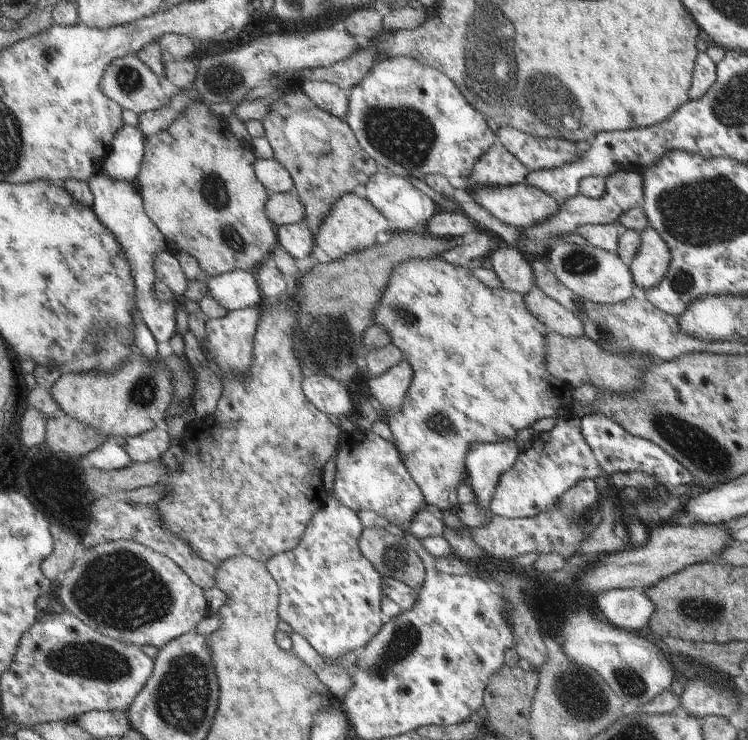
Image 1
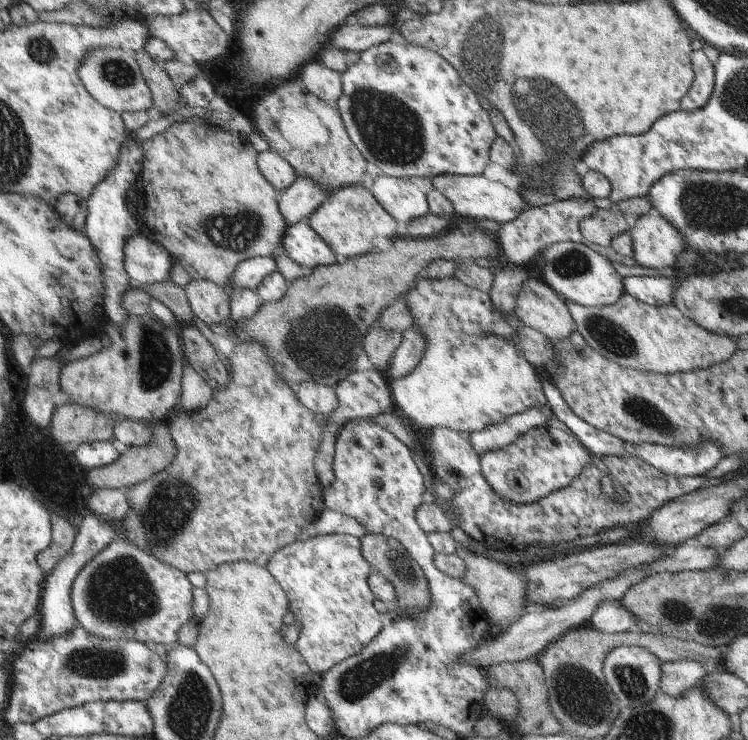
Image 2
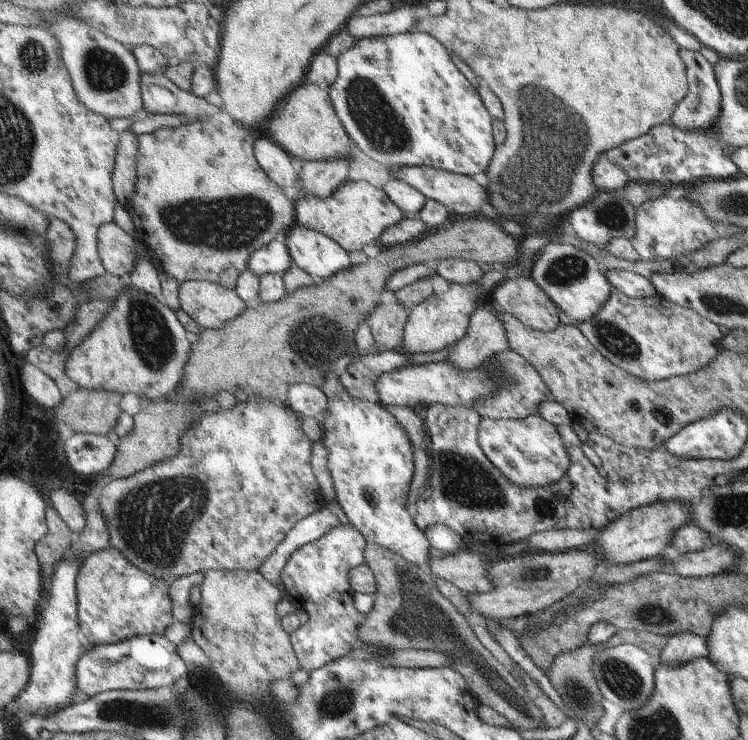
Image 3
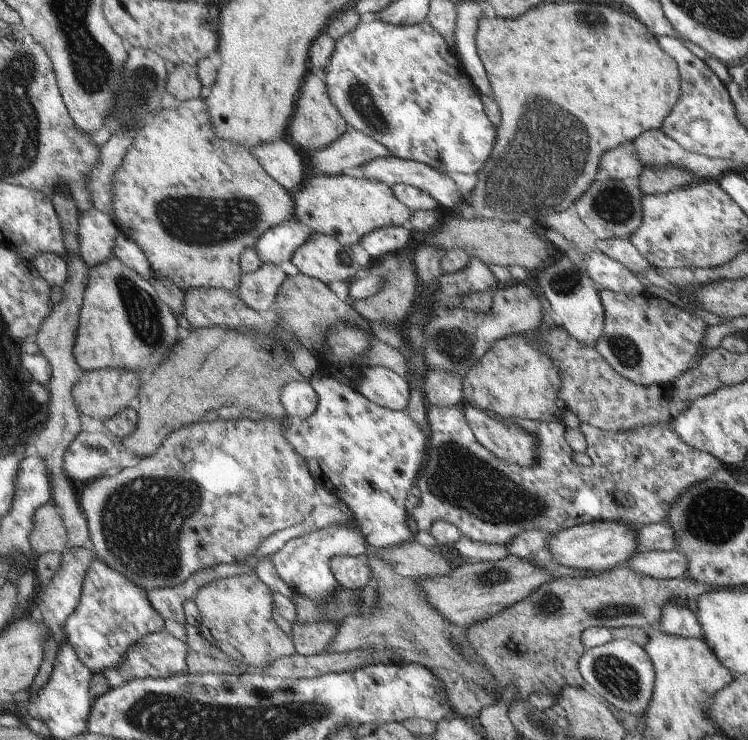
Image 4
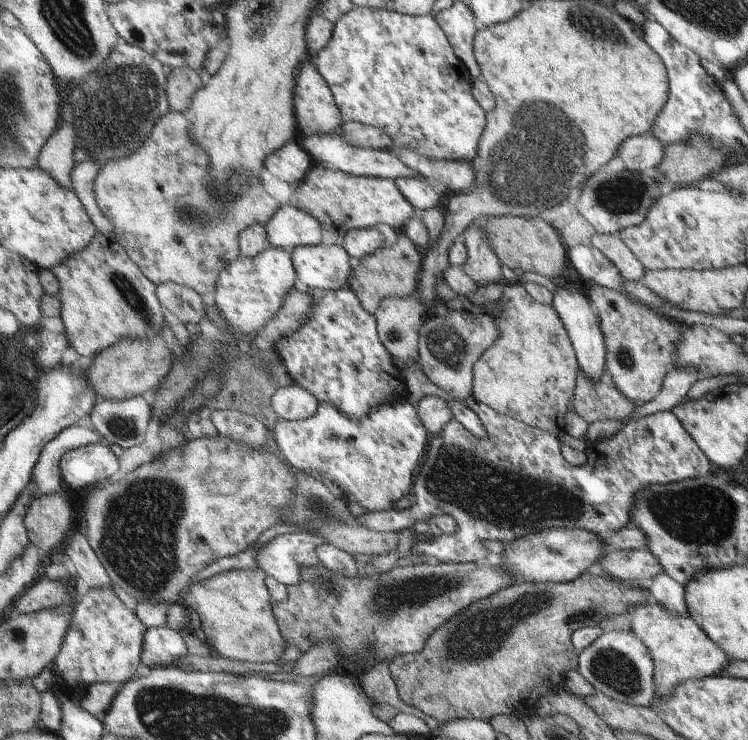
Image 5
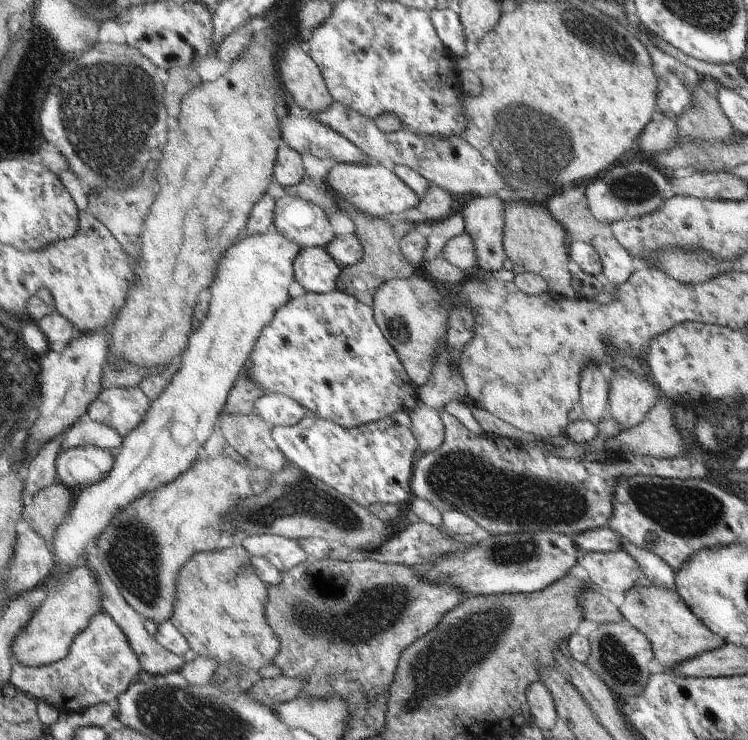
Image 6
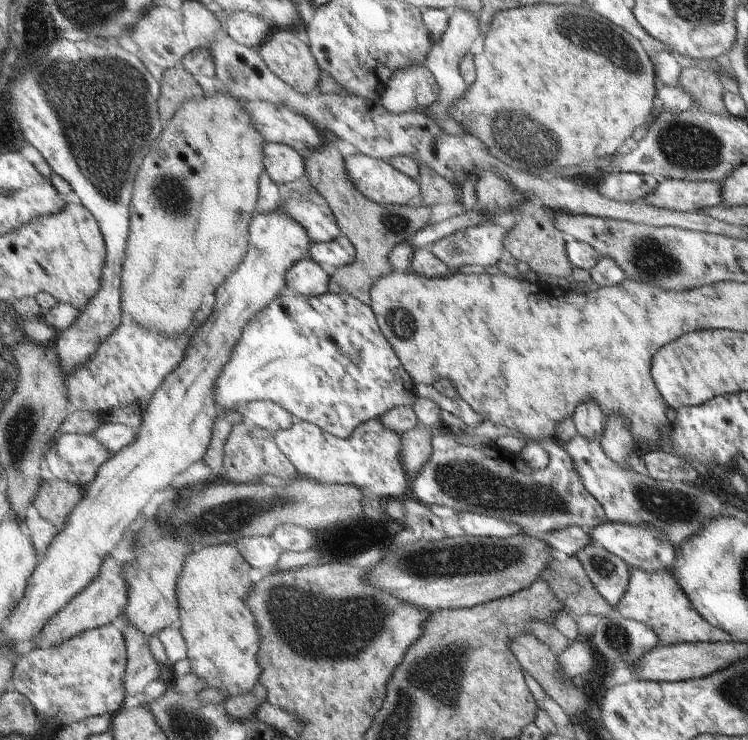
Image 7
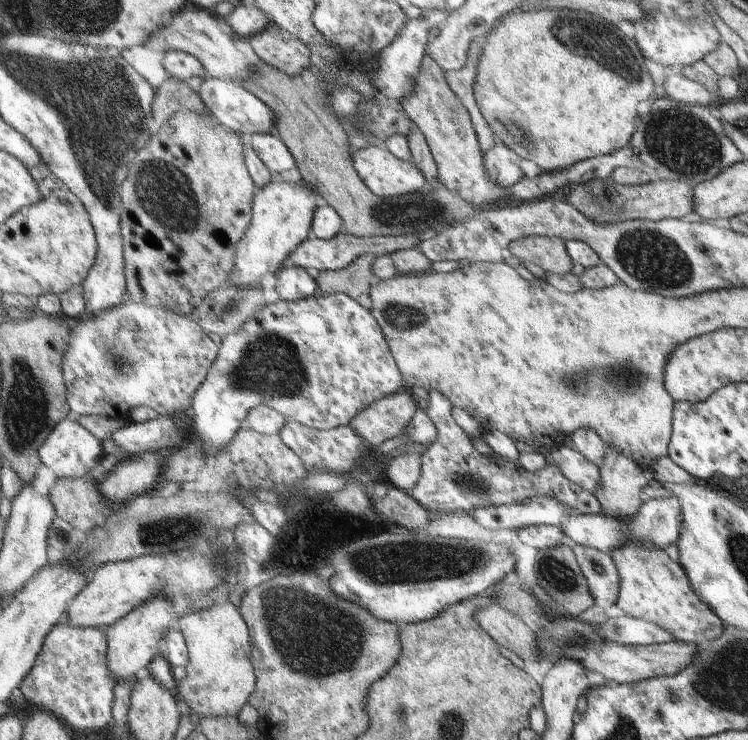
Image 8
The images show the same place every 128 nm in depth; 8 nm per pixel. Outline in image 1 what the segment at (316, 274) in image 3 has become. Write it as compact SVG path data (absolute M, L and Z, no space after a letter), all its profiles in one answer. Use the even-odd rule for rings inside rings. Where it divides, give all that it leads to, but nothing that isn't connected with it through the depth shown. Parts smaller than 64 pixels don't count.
M303 220L293 224L280 225L276 229L279 245L283 247L295 260L311 256L315 248L314 236Z

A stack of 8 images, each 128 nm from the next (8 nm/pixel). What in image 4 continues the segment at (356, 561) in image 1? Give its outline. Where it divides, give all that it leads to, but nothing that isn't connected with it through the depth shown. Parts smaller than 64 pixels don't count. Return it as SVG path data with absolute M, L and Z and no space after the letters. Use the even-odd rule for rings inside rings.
M351 522L343 526L327 526L321 530L313 531L305 536L291 538L285 542L275 554L269 555L269 560L288 588L299 596L305 596L307 600L313 602L325 602L327 598L333 596L333 590L337 590L338 583L333 576L331 564L333 556L352 556L365 554L368 550L358 526L353 526ZM341 621L321 622L319 624L301 624L292 626L290 639L294 646L294 651L301 656L311 656L325 653L337 626L341 626Z

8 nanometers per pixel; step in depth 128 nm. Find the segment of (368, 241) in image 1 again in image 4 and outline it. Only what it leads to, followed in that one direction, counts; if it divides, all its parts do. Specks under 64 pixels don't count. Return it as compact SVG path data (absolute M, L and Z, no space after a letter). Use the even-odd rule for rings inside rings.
M347 175L313 176L291 194L293 216L312 233L332 236L341 246L359 244L361 236L367 236L378 228L405 227L412 218L404 204L393 196L390 186L368 179Z

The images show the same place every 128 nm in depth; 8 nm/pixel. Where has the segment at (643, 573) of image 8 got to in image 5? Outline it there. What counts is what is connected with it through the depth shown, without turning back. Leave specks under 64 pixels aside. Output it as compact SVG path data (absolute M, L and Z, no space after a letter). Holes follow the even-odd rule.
M655 600L645 606L627 608L628 626L640 637L645 648L652 653L655 664L655 694L659 698L667 698L671 690L685 680L703 680L705 676L719 677L719 672L727 664L728 659L695 624L690 616L669 614Z

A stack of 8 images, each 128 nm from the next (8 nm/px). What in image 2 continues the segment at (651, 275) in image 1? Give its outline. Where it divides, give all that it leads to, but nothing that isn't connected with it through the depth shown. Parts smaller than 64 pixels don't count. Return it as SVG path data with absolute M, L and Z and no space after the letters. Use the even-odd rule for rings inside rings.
M655 210L638 217L627 234L632 241L632 258L650 273L665 273L686 249L677 228Z

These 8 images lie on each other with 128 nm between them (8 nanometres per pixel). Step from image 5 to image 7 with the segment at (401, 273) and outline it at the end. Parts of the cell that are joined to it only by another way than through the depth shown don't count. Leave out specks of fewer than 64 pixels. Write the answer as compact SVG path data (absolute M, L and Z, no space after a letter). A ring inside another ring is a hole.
M321 131L323 144L315 150L309 150L305 156L305 176L333 213L340 234L354 246L354 259L351 264L334 269L329 275L327 291L330 293L349 293L357 300L368 305L371 302L369 291L372 284L383 275L393 272L389 264L389 255L396 244L403 243L414 232L430 223L430 208L417 206L380 205L361 196L345 172L344 160L337 149L337 138Z

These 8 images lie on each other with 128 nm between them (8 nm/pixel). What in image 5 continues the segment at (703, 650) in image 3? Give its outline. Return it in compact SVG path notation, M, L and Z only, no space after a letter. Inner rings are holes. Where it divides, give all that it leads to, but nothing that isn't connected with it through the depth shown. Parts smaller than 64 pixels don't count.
M661 573L649 580L647 588L651 599L660 604L661 608L665 608L669 614L689 616L684 598L684 585Z

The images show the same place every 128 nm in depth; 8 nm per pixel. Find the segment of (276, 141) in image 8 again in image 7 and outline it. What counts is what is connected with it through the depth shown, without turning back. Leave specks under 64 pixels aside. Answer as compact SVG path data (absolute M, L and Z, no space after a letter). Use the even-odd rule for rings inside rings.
M265 141L264 171L275 184L292 182L305 174L303 158L290 146Z

